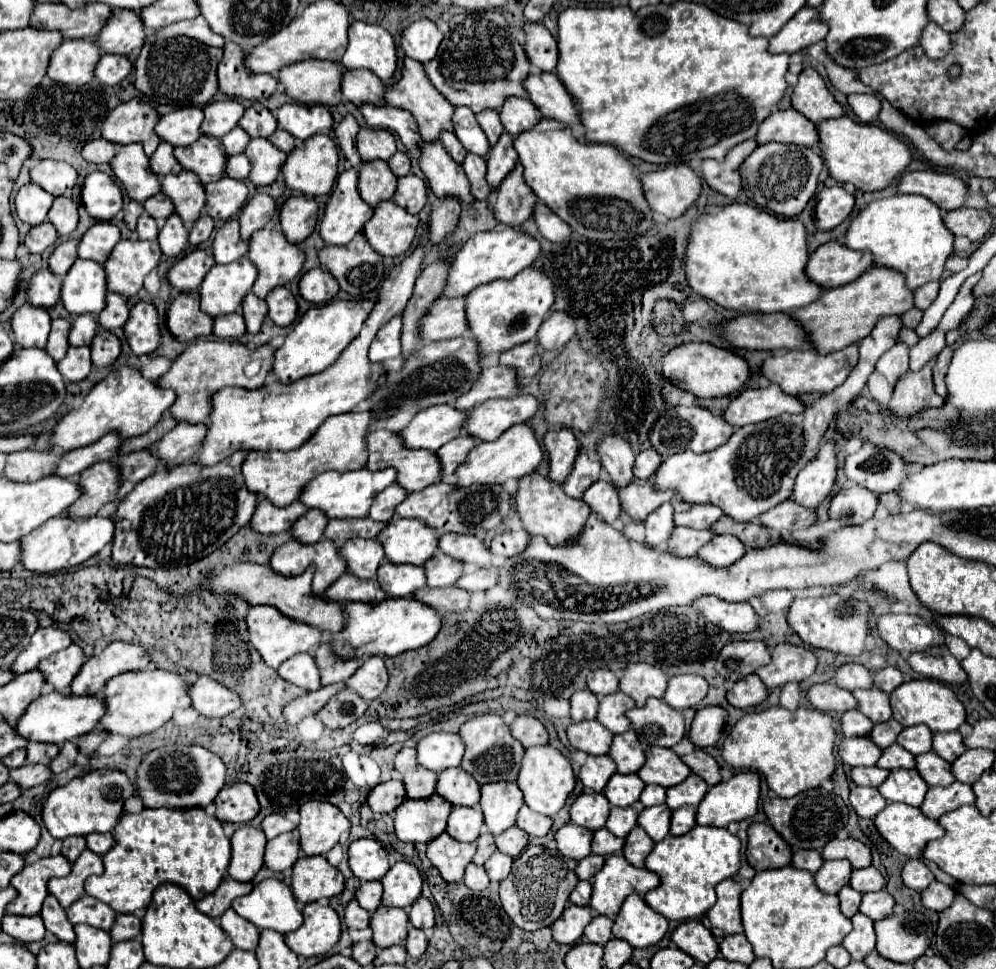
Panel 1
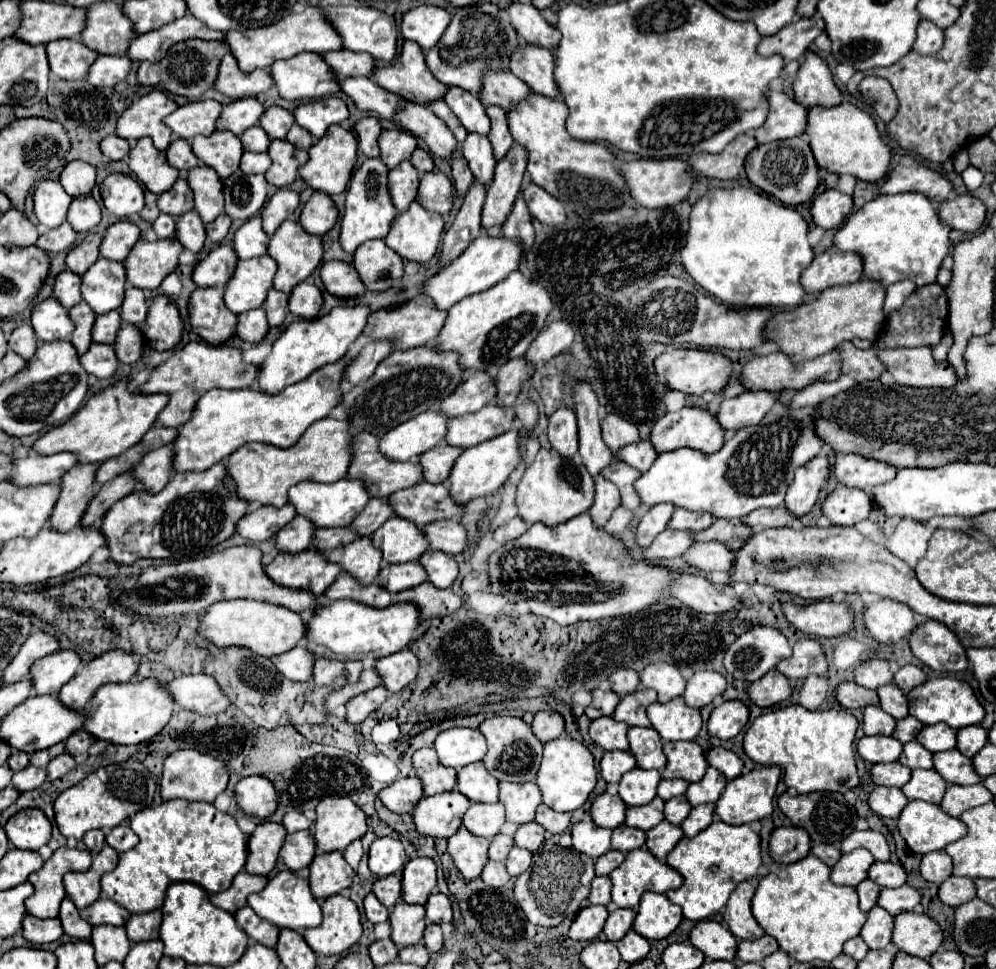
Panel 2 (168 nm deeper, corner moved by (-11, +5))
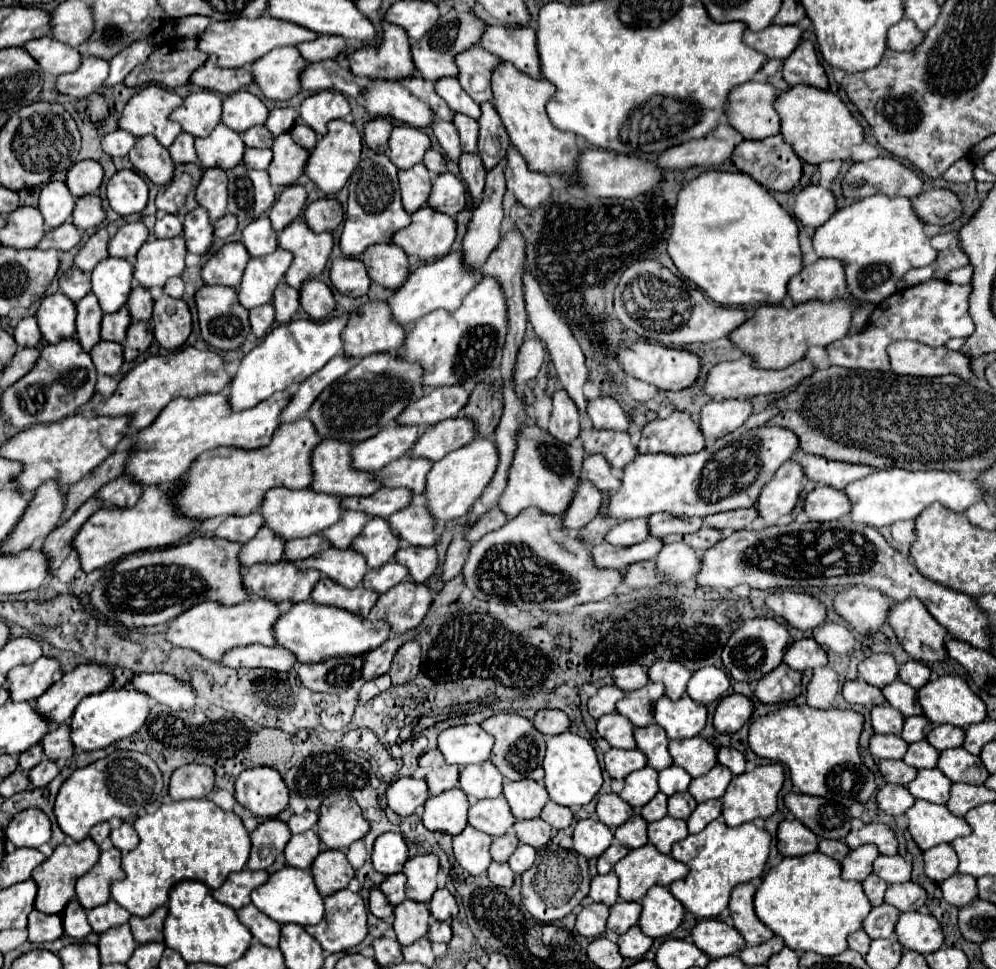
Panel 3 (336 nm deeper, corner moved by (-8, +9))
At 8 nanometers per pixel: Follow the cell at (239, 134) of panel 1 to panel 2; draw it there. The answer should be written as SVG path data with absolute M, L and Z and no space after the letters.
M260 126L248 128L248 132L244 132L240 136L240 140L242 140L244 150L250 150L250 152L266 152L268 150L268 144L270 144L268 134Z

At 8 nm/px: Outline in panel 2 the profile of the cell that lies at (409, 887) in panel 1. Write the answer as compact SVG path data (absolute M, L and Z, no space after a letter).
M412 858L402 872L402 900L408 904L426 904L436 886L436 864L432 858Z

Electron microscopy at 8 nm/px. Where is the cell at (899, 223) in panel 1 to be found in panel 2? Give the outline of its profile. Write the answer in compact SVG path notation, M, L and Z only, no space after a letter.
M920 192L878 196L846 220L846 224L834 236L834 246L842 252L848 252L848 250L860 252L864 260L866 278L880 280L884 286L890 286L900 280L912 280L920 288L920 286L928 286L936 282L942 260L948 256L948 250L950 250L950 230L952 228L940 220L938 208L928 200L928 196Z

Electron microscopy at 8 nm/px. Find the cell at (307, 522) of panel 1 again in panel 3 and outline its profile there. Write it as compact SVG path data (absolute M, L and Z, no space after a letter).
M261 528L257 536L241 546L237 556L241 568L249 568L253 564L273 564L279 562L283 556L283 540L277 538L271 530Z

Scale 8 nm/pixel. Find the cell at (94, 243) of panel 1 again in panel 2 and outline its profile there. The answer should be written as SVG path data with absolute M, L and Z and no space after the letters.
M126 220L110 224L100 244L100 256L122 262L132 250L132 246L138 242L138 238L140 238L140 228L136 224Z

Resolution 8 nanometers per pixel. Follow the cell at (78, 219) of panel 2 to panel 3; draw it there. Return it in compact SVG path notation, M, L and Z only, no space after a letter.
M87 194L77 200L77 206L73 210L73 224L77 228L81 230L97 228L103 220L105 220L105 210L97 194Z

